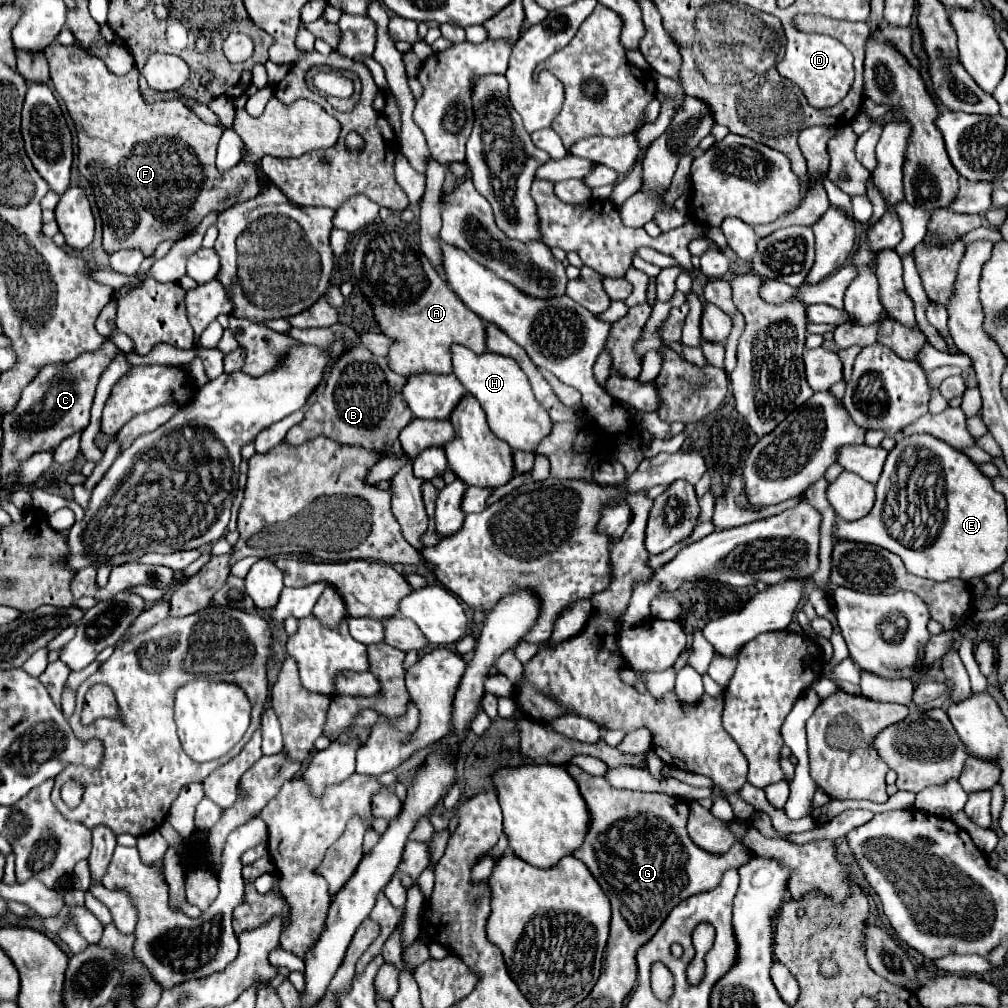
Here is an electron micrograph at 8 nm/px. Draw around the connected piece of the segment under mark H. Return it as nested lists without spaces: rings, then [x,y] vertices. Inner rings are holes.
[[[459,344],[451,346],[451,358],[453,358],[453,374],[465,386],[465,390],[479,400],[481,408],[487,414],[487,422],[493,434],[505,440],[513,450],[535,452],[541,438],[545,438],[551,432],[553,422],[549,420],[549,414],[537,404],[531,384],[525,372],[517,368],[517,362],[505,356],[497,356],[493,352],[475,354],[467,346]]]

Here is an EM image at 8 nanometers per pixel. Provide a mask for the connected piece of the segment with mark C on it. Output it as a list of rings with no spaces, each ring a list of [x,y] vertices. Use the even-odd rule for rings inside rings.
[[[109,342],[105,344],[105,348],[101,348],[101,352],[85,354],[69,364],[51,364],[49,368],[43,368],[37,374],[37,378],[25,388],[13,414],[9,414],[3,420],[3,446],[1,446],[3,488],[15,484],[15,468],[21,460],[29,458],[35,452],[53,450],[65,438],[87,428],[89,410],[95,398],[95,386],[99,382],[101,372],[109,366],[115,354],[117,346]]]

